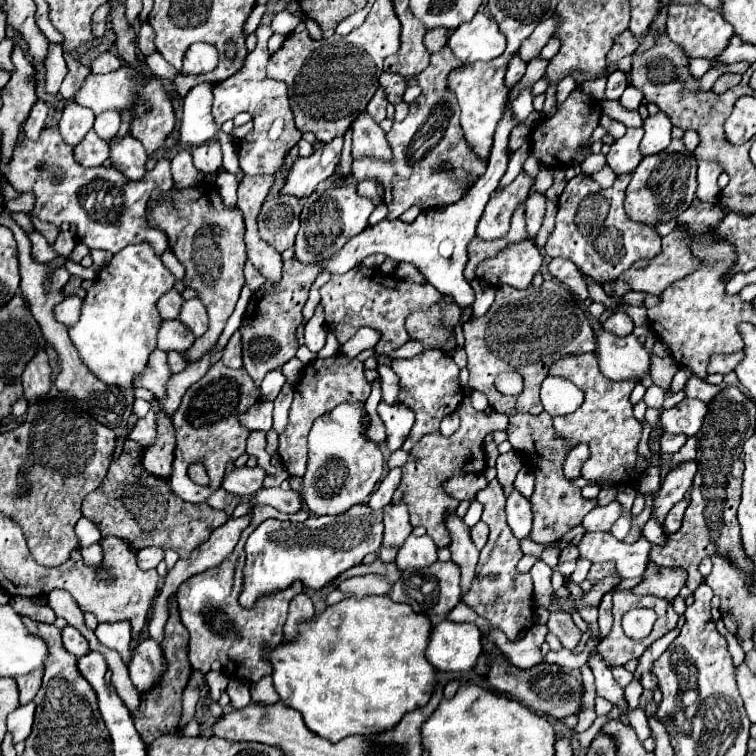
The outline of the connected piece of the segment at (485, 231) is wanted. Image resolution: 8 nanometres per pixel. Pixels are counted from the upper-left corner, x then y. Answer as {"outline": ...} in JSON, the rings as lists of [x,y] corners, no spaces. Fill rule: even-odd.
{"outline":[[[520,172],[508,186],[496,188],[484,208],[476,234],[488,240],[502,238],[510,228],[512,212],[516,210],[518,204],[524,202],[526,194],[530,192],[530,186],[532,186],[532,178],[526,172]]]}

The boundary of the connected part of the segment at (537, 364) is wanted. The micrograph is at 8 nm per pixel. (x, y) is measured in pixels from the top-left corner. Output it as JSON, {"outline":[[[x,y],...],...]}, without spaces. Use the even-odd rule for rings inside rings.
{"outline":[[[546,280],[540,288],[528,286],[526,290],[516,290],[512,286],[498,286],[496,298],[490,306],[490,310],[480,316],[472,318],[464,324],[464,336],[466,336],[466,354],[468,354],[468,372],[470,372],[470,386],[482,394],[488,396],[490,406],[506,416],[518,414],[518,412],[528,412],[528,414],[540,414],[542,412],[542,402],[540,402],[540,384],[548,376],[550,366],[568,356],[568,354],[586,354],[594,350],[594,332],[588,324],[586,312],[582,302],[568,290],[558,280]],[[506,370],[516,370],[524,376],[524,392],[520,396],[504,396],[494,388],[494,378],[500,372]]]}

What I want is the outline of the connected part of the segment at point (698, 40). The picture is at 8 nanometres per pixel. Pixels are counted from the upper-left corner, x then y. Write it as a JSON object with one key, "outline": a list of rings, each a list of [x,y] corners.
{"outline":[[[696,2],[696,4],[670,4],[666,34],[670,36],[672,42],[676,42],[684,50],[684,54],[688,58],[708,58],[708,60],[716,58],[716,54],[722,52],[730,44],[730,38],[734,36],[732,26],[728,22],[724,22],[724,18],[716,10],[710,10],[700,2]]]}

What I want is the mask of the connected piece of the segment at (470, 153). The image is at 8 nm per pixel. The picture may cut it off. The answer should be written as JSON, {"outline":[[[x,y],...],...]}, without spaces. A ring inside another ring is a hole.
{"outline":[[[444,46],[440,52],[430,54],[430,64],[424,72],[418,74],[418,86],[422,88],[422,94],[414,104],[410,104],[410,114],[392,126],[392,130],[386,134],[388,144],[392,148],[392,158],[382,160],[382,158],[358,158],[352,164],[352,176],[354,178],[376,178],[384,186],[384,204],[388,206],[390,214],[388,218],[400,218],[402,212],[406,212],[410,206],[417,205],[423,210],[446,206],[458,202],[470,186],[484,174],[486,170],[486,160],[480,160],[468,140],[464,138],[464,132],[460,128],[460,106],[454,94],[448,90],[448,74],[452,70],[462,68],[464,62],[460,62],[448,46]],[[444,166],[448,166],[452,172],[444,172]]]}

